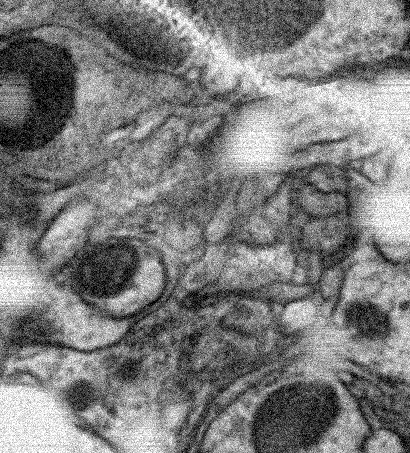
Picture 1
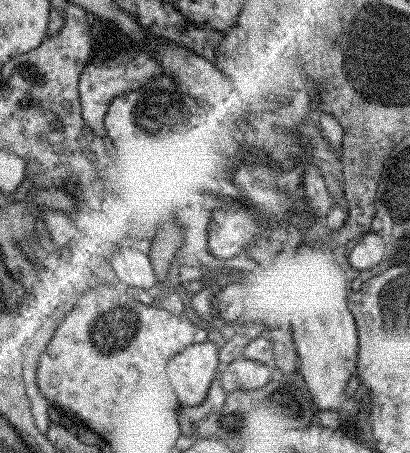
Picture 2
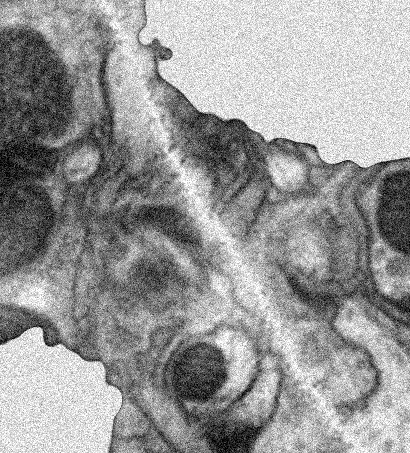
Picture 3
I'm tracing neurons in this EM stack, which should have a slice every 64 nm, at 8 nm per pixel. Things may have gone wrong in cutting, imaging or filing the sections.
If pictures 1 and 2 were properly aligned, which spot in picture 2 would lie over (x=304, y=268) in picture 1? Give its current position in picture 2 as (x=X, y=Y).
(x=182, y=274)

